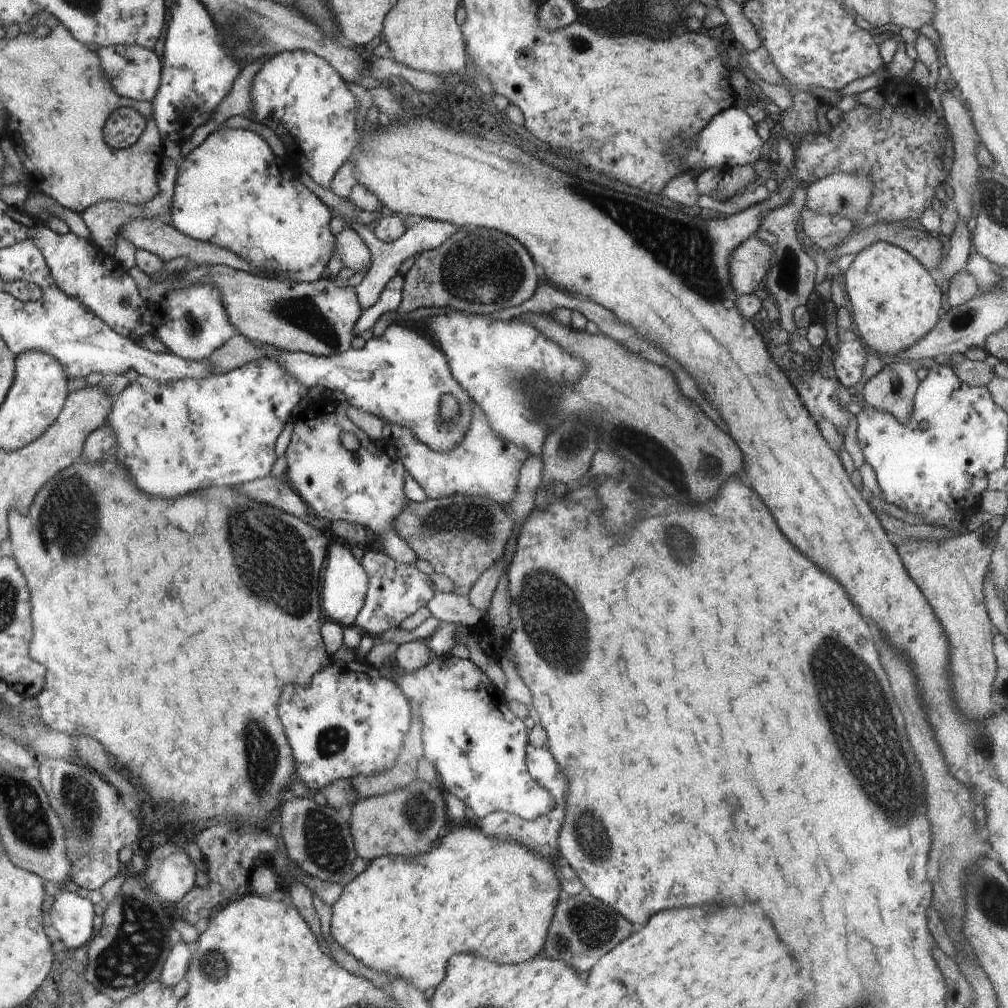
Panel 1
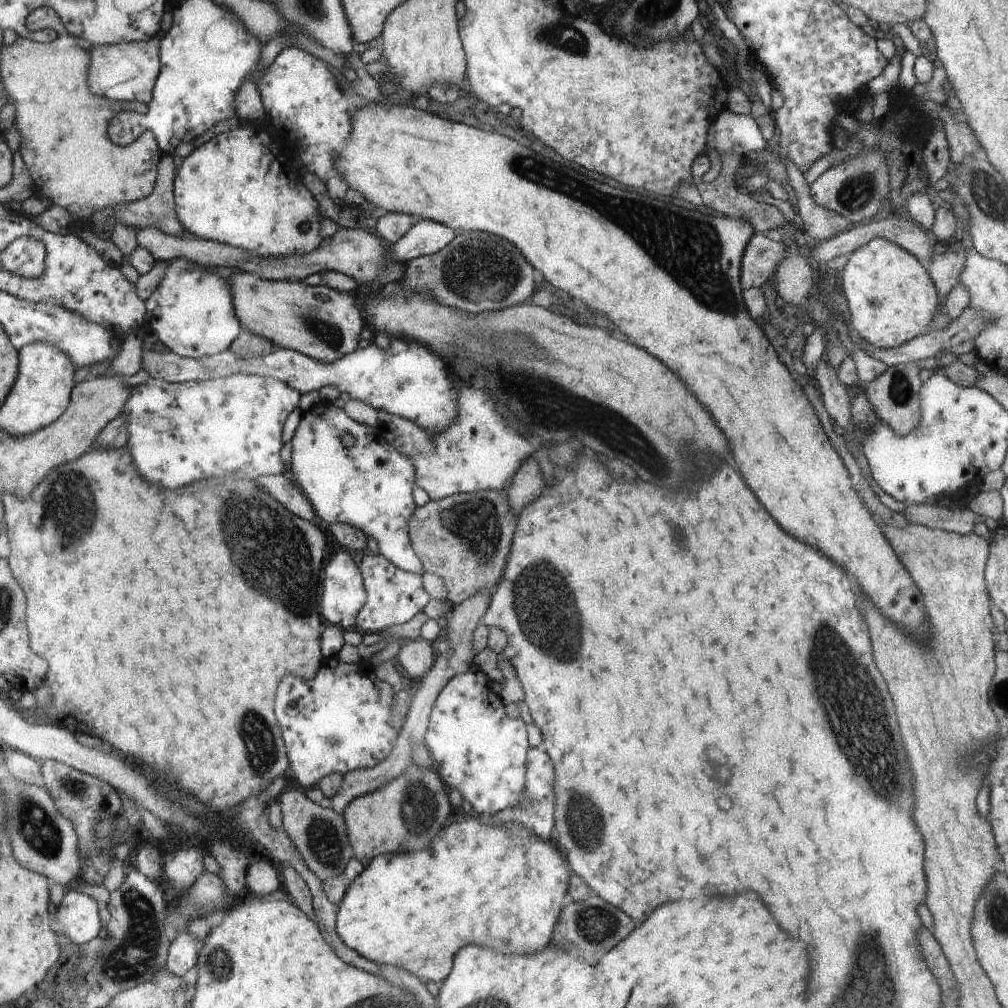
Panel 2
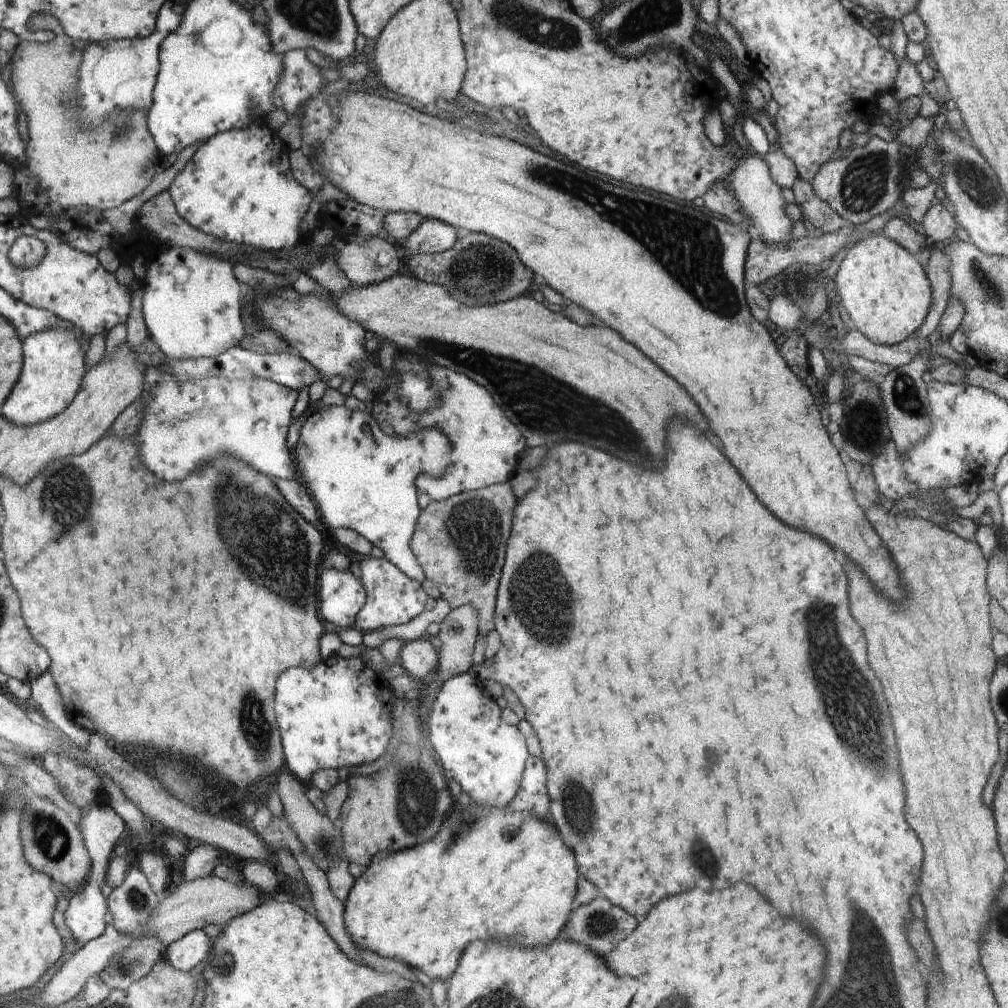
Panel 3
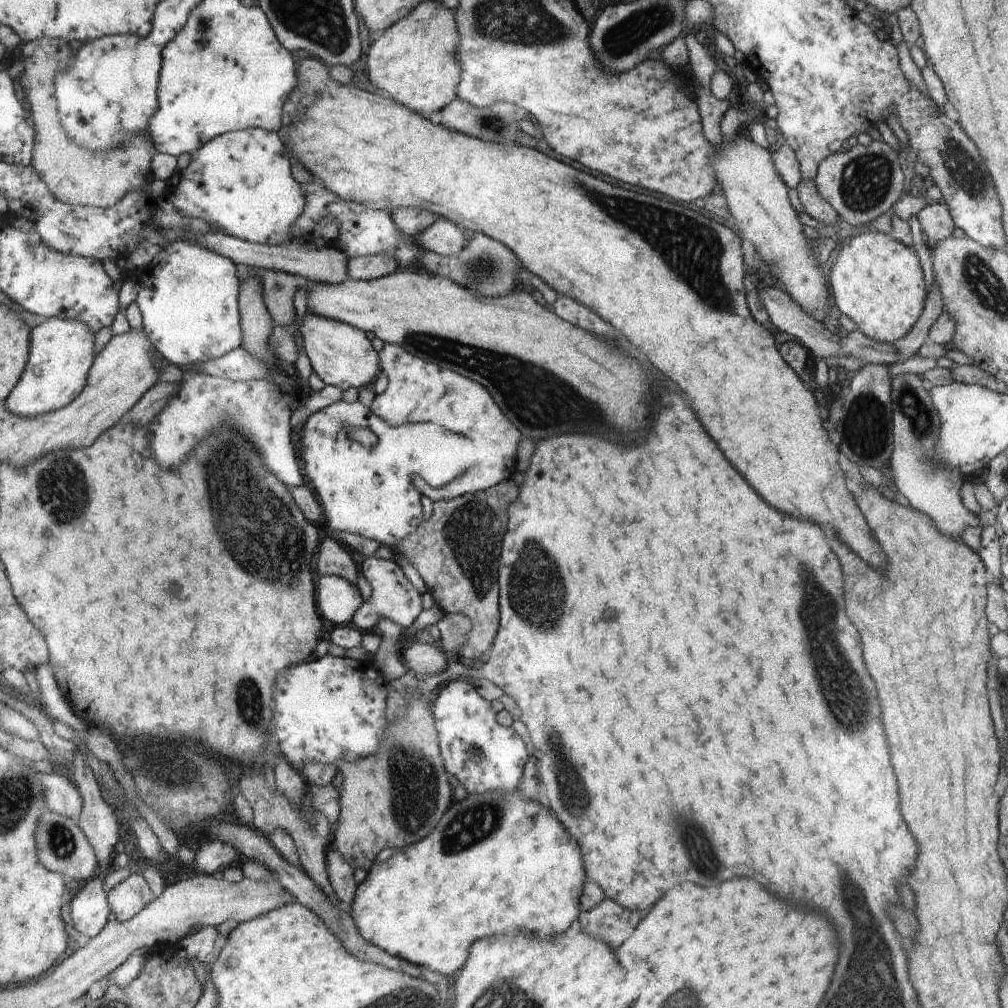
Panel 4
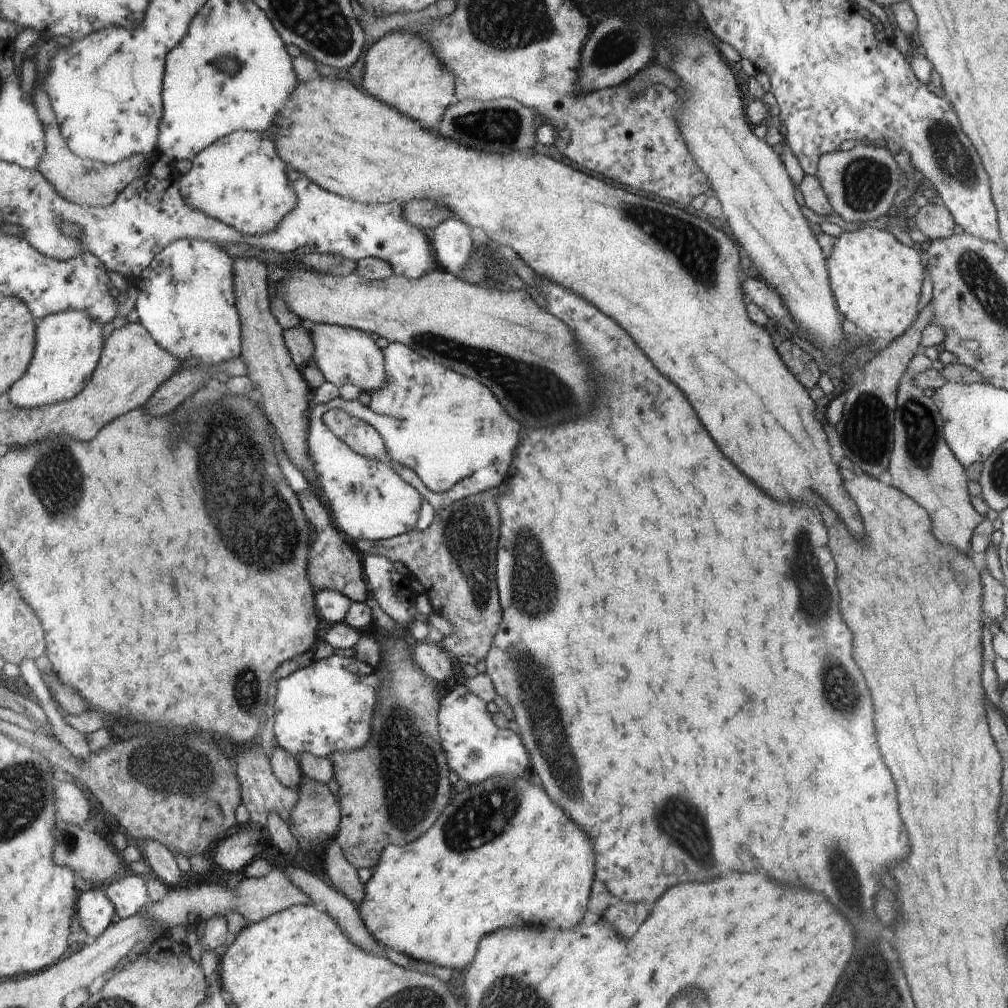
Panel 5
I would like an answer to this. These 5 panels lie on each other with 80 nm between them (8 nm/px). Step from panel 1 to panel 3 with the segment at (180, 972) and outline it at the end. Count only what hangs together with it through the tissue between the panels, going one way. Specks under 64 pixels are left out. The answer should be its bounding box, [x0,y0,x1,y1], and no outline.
[166,929,212,972]

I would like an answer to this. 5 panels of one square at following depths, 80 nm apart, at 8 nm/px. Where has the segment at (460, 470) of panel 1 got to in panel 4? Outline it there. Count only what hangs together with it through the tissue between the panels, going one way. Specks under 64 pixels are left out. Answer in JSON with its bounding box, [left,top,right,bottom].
[369,343,522,502]

